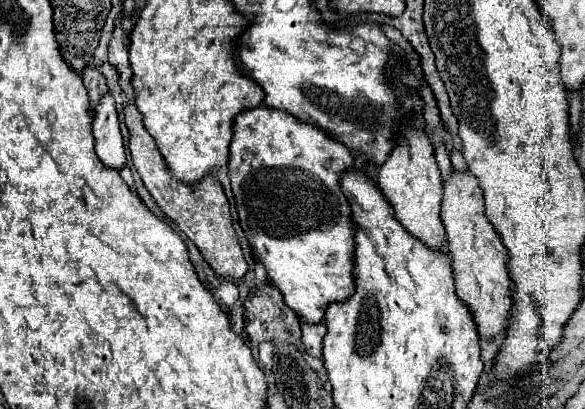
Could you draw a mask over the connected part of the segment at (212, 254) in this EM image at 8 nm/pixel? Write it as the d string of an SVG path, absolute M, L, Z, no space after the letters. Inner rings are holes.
M116 26L116 32L112 36L110 48L108 48L108 58L110 62L118 68L120 72L120 86L122 90L128 94L128 106L126 106L126 126L130 128L130 152L132 152L132 162L136 166L136 170L142 176L142 182L146 186L146 190L152 194L154 202L158 204L158 208L172 220L178 224L178 228L196 244L196 248L202 252L204 260L212 266L212 270L222 276L222 278L230 278L232 282L240 282L246 272L248 272L248 264L244 260L242 248L238 244L234 226L232 226L232 214L230 214L230 204L228 198L224 196L224 190L218 182L216 176L206 176L200 184L196 186L186 186L184 182L178 182L176 178L172 178L164 166L164 160L152 140L152 136L146 132L144 124L142 124L142 116L134 106L134 94L132 94L132 86L130 86L130 62L128 62L128 46L124 46L122 40L122 32Z

